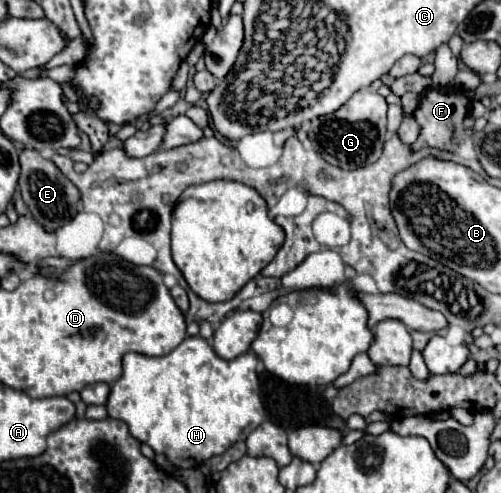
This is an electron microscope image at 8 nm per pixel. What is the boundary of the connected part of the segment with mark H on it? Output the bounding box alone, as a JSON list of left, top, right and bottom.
[107,336,265,468]

